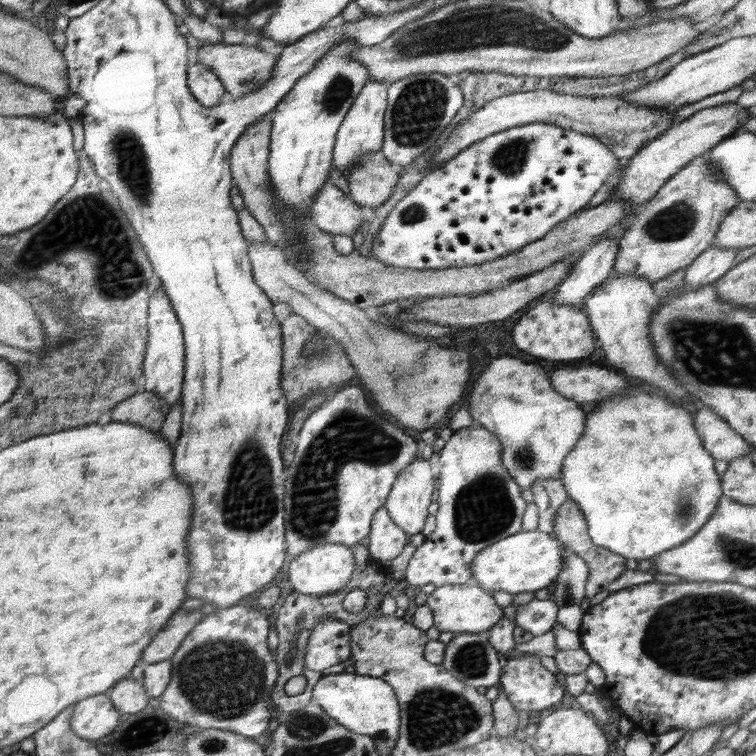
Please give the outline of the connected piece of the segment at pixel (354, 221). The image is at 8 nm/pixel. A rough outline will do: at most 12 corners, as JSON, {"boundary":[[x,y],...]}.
{"boundary":[[333,184],[311,198],[323,232],[352,238],[369,212]]}

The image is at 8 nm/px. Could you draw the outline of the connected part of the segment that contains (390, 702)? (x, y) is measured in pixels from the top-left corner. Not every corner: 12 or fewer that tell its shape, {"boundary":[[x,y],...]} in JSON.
{"boundary":[[359,673],[322,675],[314,702],[391,754],[402,714],[394,689]]}

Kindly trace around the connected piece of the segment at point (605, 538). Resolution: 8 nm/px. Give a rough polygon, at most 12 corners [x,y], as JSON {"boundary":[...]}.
{"boundary":[[674,398],[587,413],[559,478],[591,540],[638,561],[686,543],[720,498]]}

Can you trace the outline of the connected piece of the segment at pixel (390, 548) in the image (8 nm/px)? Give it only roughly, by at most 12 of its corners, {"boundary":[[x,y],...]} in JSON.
{"boundary":[[386,508],[371,520],[371,558],[392,561],[408,544]]}

